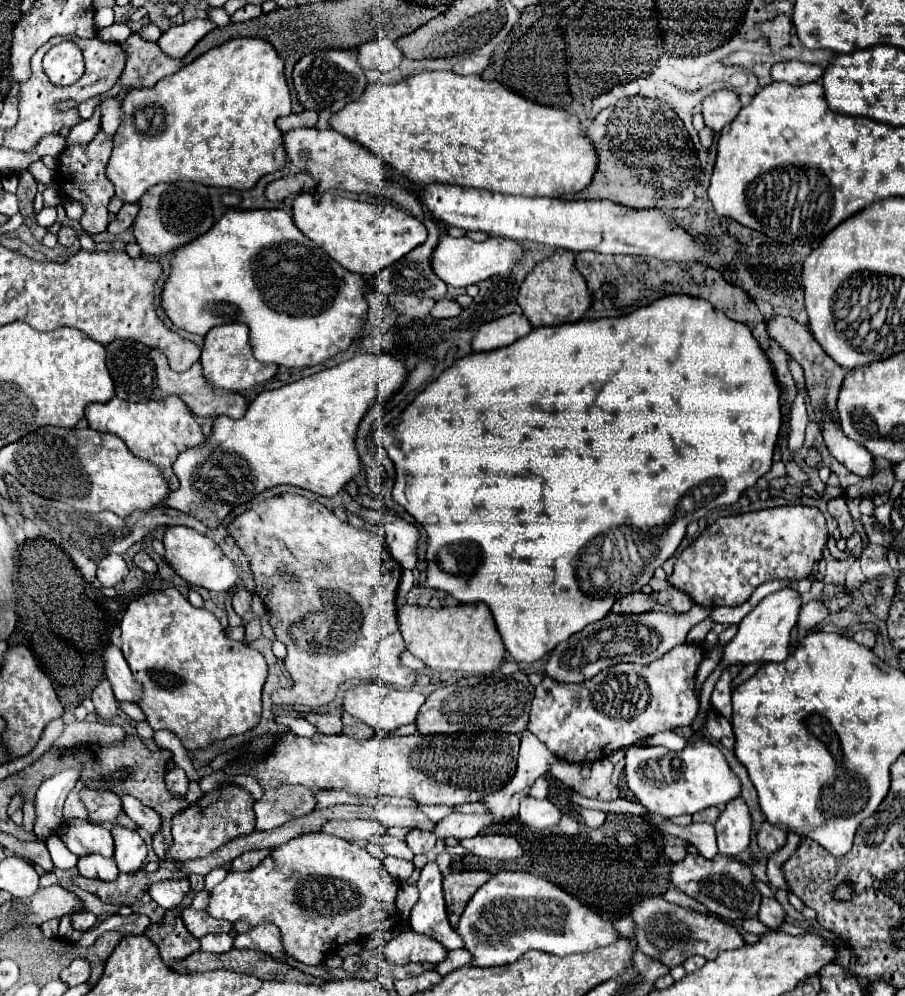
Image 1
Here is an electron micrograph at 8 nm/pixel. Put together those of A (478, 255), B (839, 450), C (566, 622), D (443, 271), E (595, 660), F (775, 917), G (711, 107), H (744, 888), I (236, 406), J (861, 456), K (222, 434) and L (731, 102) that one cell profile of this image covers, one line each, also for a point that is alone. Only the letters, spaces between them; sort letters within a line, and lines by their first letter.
A D
B J
C
E
F
G L
H
I
K

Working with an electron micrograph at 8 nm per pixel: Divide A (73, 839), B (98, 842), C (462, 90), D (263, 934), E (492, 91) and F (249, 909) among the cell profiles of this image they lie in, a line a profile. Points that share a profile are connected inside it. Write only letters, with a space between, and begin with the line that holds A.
A B
C E
D
F

